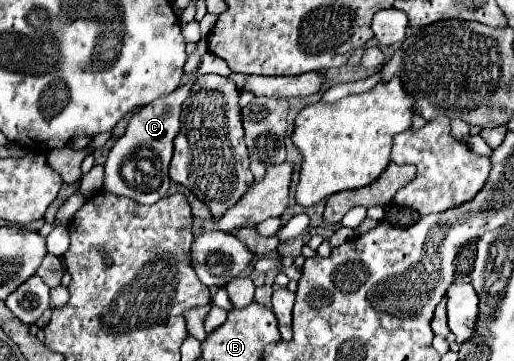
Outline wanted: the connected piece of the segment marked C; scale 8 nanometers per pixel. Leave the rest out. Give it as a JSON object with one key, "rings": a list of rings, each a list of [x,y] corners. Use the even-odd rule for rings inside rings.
{"rings":[[[206,52],[206,54],[202,56],[200,68],[198,68],[182,86],[178,86],[172,94],[168,94],[168,96],[164,96],[164,98],[156,98],[154,102],[150,102],[148,106],[144,106],[140,112],[136,112],[136,114],[130,118],[128,128],[126,128],[126,134],[116,140],[116,144],[112,146],[112,150],[110,150],[110,154],[108,154],[108,160],[106,160],[106,166],[104,166],[104,168],[106,168],[104,190],[110,190],[110,192],[120,194],[120,196],[128,196],[128,198],[132,198],[132,200],[136,200],[136,202],[140,202],[140,204],[154,204],[154,202],[158,202],[162,196],[166,196],[166,190],[168,190],[168,184],[170,184],[168,164],[170,164],[170,158],[172,158],[172,140],[176,138],[176,134],[178,134],[178,130],[180,130],[180,106],[182,106],[182,102],[186,100],[186,96],[190,94],[190,88],[194,86],[194,82],[198,80],[198,76],[210,74],[210,72],[220,74],[220,76],[230,76],[230,74],[232,74],[232,70],[228,68],[228,64],[226,64],[222,58],[216,58],[212,52]],[[136,148],[150,148],[150,150],[158,152],[158,156],[160,156],[160,162],[162,162],[162,186],[156,188],[156,190],[152,190],[152,192],[142,192],[142,190],[132,188],[132,186],[122,178],[122,174],[120,174],[122,164],[132,156],[132,152],[134,152]]]}

